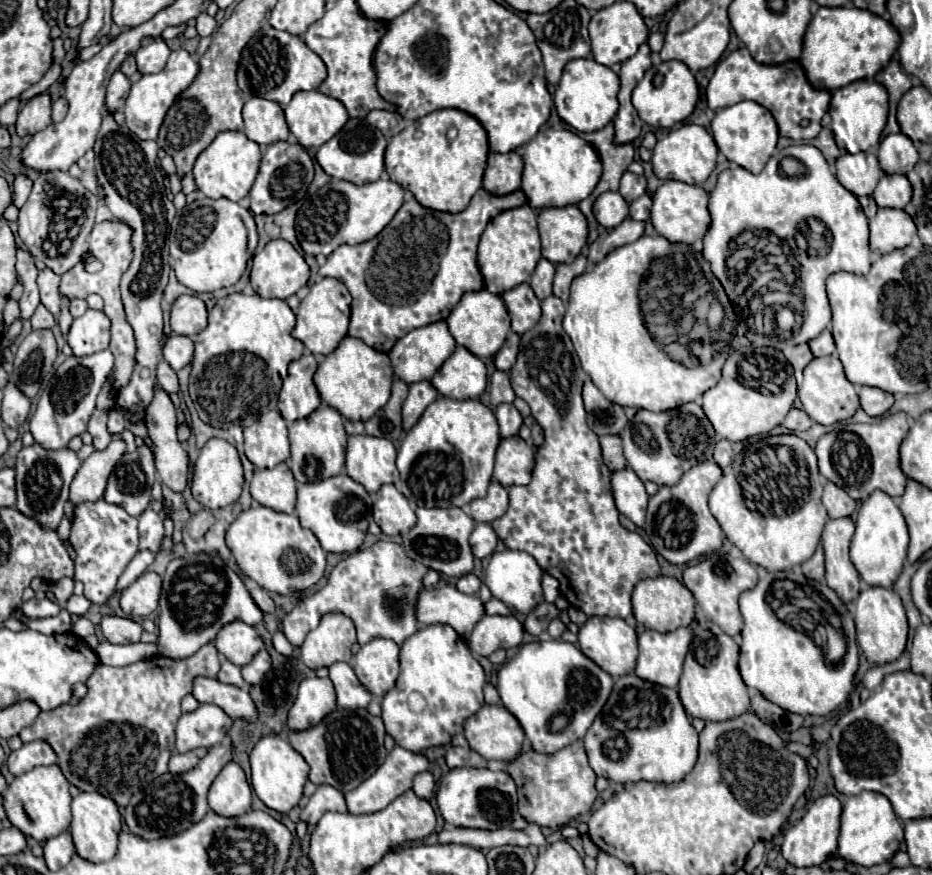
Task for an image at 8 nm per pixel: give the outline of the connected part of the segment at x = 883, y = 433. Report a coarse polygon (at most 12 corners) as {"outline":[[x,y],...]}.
{"outline":[[906,414],[816,444],[820,474],[866,500],[904,494]]}

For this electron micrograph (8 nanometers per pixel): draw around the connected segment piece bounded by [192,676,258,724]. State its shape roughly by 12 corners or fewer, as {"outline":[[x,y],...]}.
{"outline":[[196,676],[192,694],[216,704],[234,720],[258,720],[246,688]]}

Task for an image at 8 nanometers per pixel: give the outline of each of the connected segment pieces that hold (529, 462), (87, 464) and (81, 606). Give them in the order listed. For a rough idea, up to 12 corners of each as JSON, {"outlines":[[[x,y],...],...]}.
{"outlines":[[[520,436],[502,438],[494,478],[526,486],[534,448]],[[116,436],[82,462],[70,486],[74,510],[104,498],[126,444]],[[76,581],[75,594],[66,602],[74,616],[84,616],[90,600],[84,596],[83,584]]]}

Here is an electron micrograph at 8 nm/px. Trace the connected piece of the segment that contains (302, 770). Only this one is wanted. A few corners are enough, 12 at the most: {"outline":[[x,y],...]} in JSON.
{"outline":[[278,736],[250,752],[254,792],[268,808],[298,806],[308,764]]}

